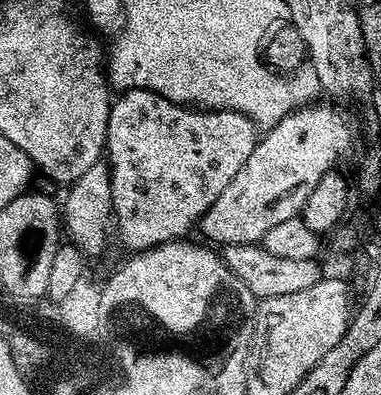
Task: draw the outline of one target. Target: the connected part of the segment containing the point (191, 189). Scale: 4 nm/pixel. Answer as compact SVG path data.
M139 87L127 90L125 93L119 95L122 96L119 99L117 96L110 105L108 125L106 126L104 155L108 160L108 166L110 168L110 188L112 189L112 205L114 206L112 219L116 227L118 223L118 239L127 247L127 252L135 253L189 236L189 231L193 227L195 230L196 224L202 218L202 214L216 201L216 197L220 197L220 193L224 193L224 189L228 189L232 177L236 177L236 173L240 173L244 161L248 161L248 157L252 153L254 144L258 142L260 135L256 130L254 120L248 118L247 115L241 115L239 111L195 109L190 105L173 103L171 99L165 99L163 95L158 95L154 91L145 91Z

